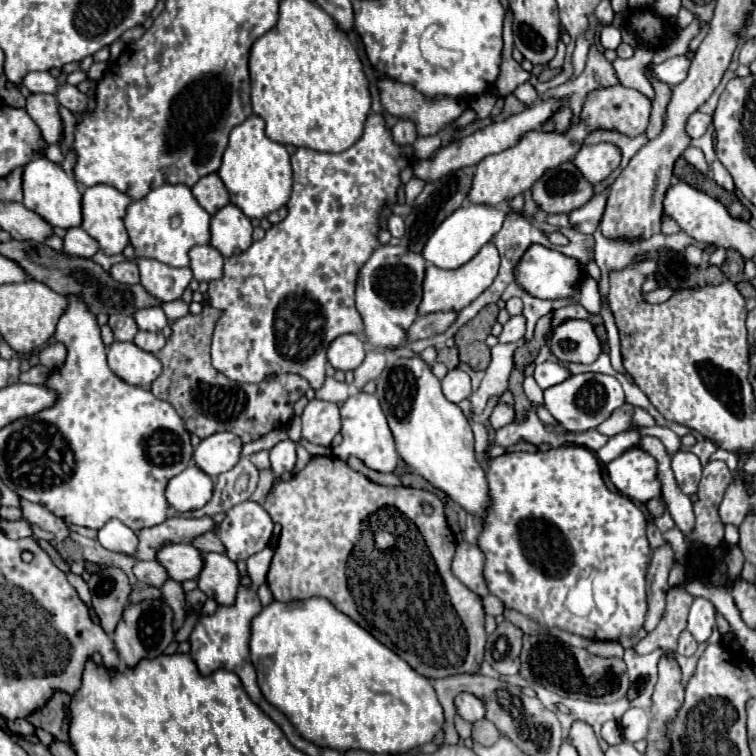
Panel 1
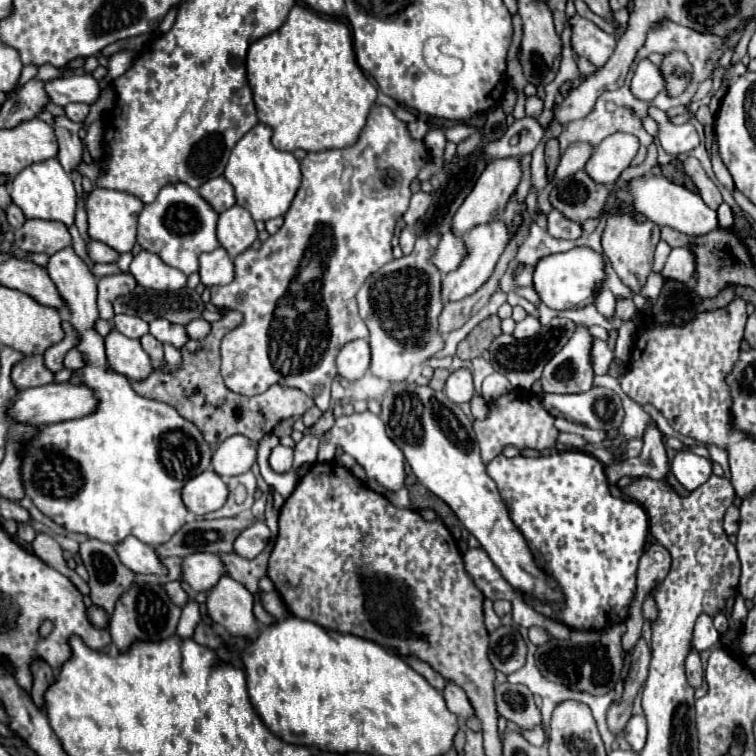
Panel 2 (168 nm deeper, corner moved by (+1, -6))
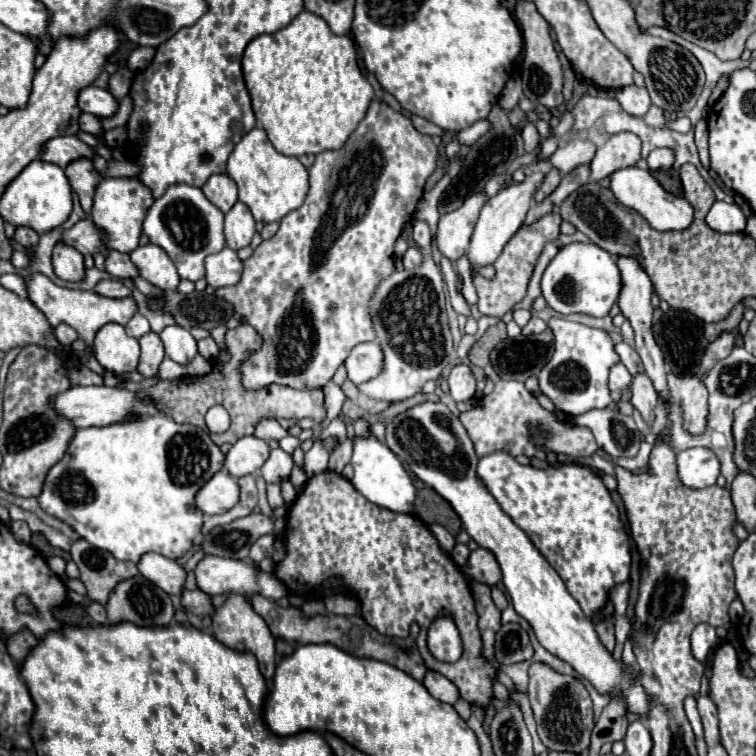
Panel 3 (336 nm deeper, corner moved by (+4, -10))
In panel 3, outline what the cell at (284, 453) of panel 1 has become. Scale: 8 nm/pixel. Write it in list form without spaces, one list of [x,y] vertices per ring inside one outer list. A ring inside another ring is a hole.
[[[276,448],[276,450],[270,452],[270,458],[268,458],[266,464],[262,466],[262,478],[264,478],[268,484],[280,484],[280,482],[288,480],[292,466],[294,466],[292,456],[286,454],[284,450]]]

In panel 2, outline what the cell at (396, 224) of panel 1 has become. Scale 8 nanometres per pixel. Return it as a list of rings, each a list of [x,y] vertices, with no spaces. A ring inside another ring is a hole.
[[[403,228],[401,236],[399,236],[399,246],[401,246],[403,254],[409,254],[413,250],[413,244],[415,244],[415,236],[407,228]]]

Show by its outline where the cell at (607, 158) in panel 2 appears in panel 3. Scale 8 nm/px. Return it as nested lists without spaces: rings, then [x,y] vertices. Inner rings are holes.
[[[620,132],[610,136],[610,140],[596,150],[596,156],[590,164],[590,178],[600,180],[610,176],[620,168],[634,166],[640,160],[642,140],[632,132]]]

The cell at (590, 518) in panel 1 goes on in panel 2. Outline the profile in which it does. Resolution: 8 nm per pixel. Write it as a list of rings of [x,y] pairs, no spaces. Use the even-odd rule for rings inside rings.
[[[577,450],[539,458],[505,458],[499,454],[489,462],[487,474],[495,480],[535,564],[557,582],[563,594],[561,600],[549,604],[515,590],[521,600],[571,630],[601,632],[625,622],[635,600],[637,562],[643,554],[649,520],[637,502],[609,494],[603,464]]]

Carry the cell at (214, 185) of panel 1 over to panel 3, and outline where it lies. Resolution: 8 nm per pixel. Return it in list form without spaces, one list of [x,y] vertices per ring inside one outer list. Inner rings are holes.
[[[214,174],[202,186],[204,196],[218,206],[222,212],[228,212],[238,202],[238,188],[236,182],[228,174]]]

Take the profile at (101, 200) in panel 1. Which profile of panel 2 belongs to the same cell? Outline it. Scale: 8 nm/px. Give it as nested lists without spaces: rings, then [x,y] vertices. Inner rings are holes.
[[[93,188],[93,192],[87,198],[87,220],[89,220],[89,238],[99,240],[113,250],[121,252],[131,252],[135,246],[135,232],[137,232],[137,216],[143,208],[143,202],[127,192],[117,192],[117,190],[103,190],[103,188]]]

